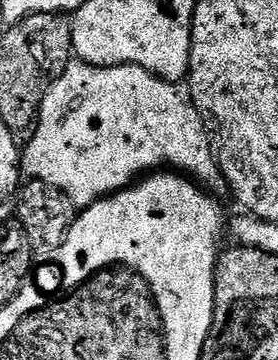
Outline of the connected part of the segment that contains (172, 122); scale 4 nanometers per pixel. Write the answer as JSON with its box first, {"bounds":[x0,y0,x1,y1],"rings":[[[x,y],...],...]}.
{"bounds":[22,59,226,207],"rings":[[[73,59],[50,90],[52,93],[45,101],[40,133],[37,133],[32,148],[22,149],[25,178],[58,187],[58,191],[68,196],[77,207],[102,201],[121,189],[127,189],[137,179],[165,167],[199,179],[209,190],[225,188],[226,182],[214,156],[208,129],[198,115],[198,107],[194,107],[191,93],[183,84],[164,81],[137,65],[111,65],[99,69],[97,65]]]}

